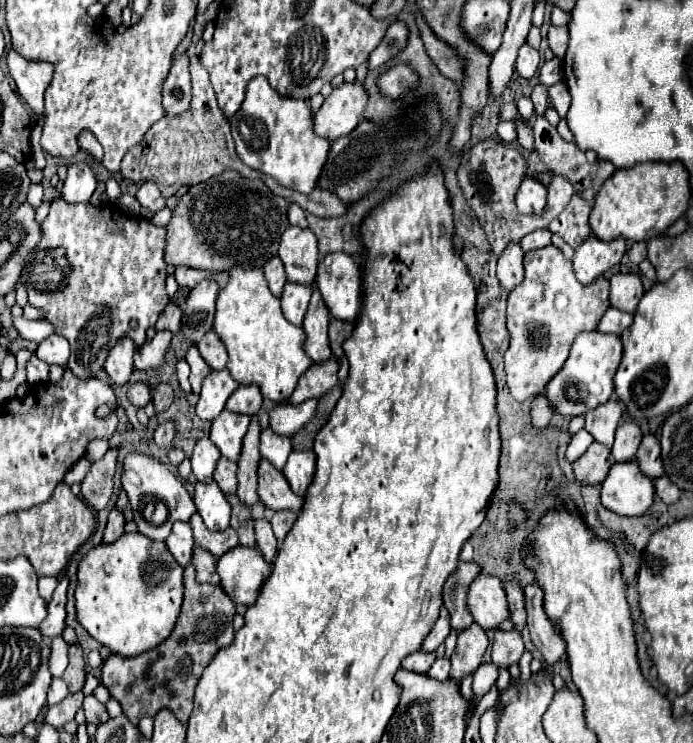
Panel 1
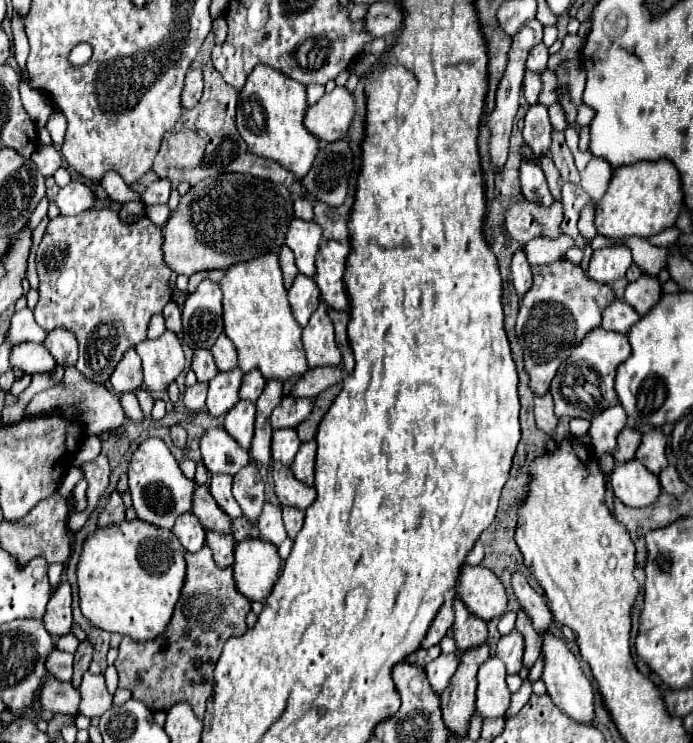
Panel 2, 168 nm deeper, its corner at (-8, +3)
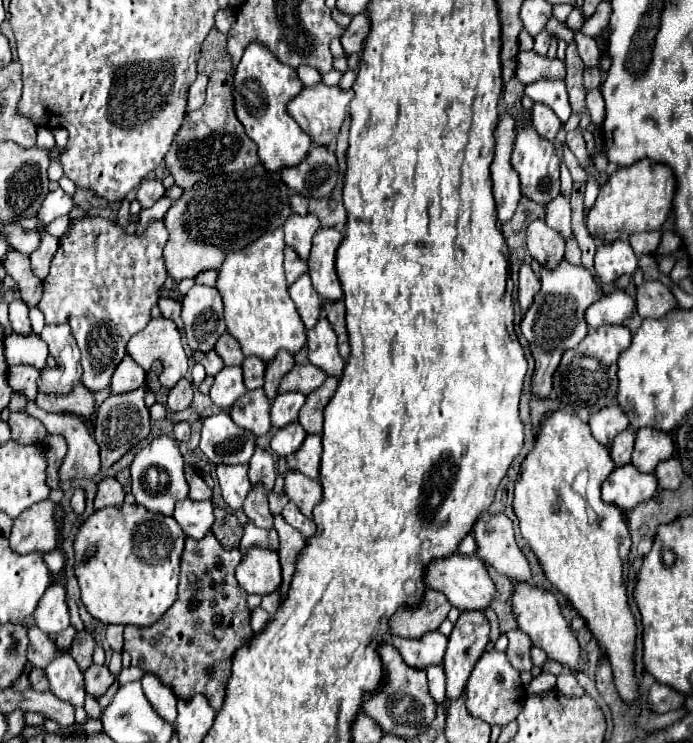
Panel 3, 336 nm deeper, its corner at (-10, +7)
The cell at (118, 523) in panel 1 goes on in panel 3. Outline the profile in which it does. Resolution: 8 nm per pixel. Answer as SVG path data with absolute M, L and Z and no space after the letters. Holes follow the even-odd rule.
M105 478L99 482L97 496L95 496L95 510L109 508L109 506L121 506L125 498L123 486L115 478Z

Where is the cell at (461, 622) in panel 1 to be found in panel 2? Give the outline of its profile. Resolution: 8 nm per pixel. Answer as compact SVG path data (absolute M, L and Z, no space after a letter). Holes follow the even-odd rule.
M455 600L455 624L453 624L453 638L457 650L463 654L471 648L483 646L487 642L487 622L475 618L461 600Z

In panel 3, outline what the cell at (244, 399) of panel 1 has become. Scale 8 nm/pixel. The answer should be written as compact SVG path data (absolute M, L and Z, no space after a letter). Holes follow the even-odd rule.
M245 358L243 364L243 380L245 380L245 388L247 390L257 390L263 386L263 378L265 378L265 364L259 358Z

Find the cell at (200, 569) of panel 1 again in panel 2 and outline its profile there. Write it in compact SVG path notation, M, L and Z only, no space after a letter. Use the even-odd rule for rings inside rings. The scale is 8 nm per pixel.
M207 532L205 544L213 550L213 558L215 558L217 566L227 568L227 566L233 564L233 550L235 550L233 534L221 536L221 532Z

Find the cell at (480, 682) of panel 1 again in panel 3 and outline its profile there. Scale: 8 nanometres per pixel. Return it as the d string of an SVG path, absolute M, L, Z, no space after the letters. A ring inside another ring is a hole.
M489 650L483 652L481 658L477 660L467 686L465 686L465 694L467 694L467 710L471 712L471 716L481 718L487 724L497 724L497 726L505 726L511 720L517 718L517 714L523 708L523 700L525 700L525 690L523 690L523 682L519 678L519 672L509 664L507 654L505 652L497 652L497 650Z

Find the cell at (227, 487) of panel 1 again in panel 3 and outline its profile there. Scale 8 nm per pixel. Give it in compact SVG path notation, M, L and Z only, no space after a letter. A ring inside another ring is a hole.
M257 482L251 486L251 490L243 502L243 512L259 528L271 528L273 526L273 518L269 512L269 506L267 506L267 498L269 498L269 492L265 490L265 486L261 482Z

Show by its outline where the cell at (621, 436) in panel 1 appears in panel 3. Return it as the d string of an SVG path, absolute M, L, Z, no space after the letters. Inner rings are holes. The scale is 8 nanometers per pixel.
M627 428L611 444L611 458L613 458L613 462L617 466L629 464L631 462L631 454L633 454L633 446L635 446L635 430Z

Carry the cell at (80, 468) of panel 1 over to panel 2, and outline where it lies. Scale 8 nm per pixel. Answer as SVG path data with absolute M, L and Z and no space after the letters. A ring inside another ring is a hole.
M69 466L67 468L67 472L65 472L65 476L63 476L63 480L61 480L61 486L59 486L59 490L57 492L61 492L63 496L71 496L71 490L73 490L73 486L79 482L83 478L83 474L81 474L81 470L77 468L77 466Z

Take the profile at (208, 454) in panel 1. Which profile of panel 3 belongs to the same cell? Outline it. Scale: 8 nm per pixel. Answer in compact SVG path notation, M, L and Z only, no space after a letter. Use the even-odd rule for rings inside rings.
M217 412L203 422L201 430L201 452L209 458L211 464L247 464L255 452L255 436L243 428L239 428L227 412Z

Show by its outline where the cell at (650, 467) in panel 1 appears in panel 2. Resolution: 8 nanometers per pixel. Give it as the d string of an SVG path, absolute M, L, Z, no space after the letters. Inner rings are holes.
M649 430L643 434L643 440L635 454L653 474L659 474L667 466L667 438L661 430Z

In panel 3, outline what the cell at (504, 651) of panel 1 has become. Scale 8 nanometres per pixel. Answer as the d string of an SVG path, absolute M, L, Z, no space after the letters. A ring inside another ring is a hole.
M519 628L517 630L511 630L507 632L509 636L509 646L507 646L507 656L509 656L509 662L519 670L531 670L533 664L531 664L531 658L529 658L529 648L531 648L531 640L525 632L521 632Z

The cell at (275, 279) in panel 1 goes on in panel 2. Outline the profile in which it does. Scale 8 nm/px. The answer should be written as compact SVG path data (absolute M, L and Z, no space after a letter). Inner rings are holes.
M281 246L281 254L279 254L279 262L281 262L281 270L283 270L283 280L285 280L285 288L289 288L295 280L295 276L299 274L297 266L295 266L295 258L293 252L287 246Z

